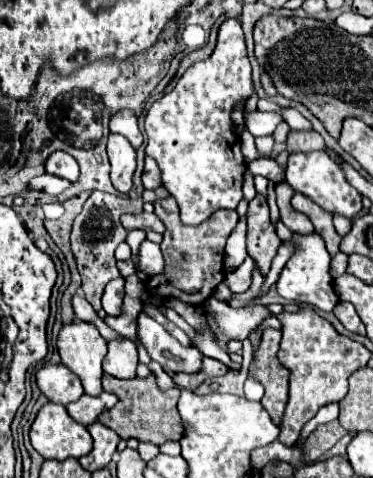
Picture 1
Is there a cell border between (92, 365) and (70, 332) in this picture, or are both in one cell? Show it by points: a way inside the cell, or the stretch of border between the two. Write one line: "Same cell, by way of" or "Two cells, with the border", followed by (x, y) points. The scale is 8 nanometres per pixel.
Same cell, by way of (90, 367), (79, 338)

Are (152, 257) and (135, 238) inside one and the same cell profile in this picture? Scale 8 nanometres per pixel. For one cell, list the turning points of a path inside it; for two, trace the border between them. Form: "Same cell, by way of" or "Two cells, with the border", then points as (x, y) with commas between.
Two cells, with the border (137, 265), (139, 260), (140, 246), (142, 245), (142, 242), (145, 242), (147, 239)

